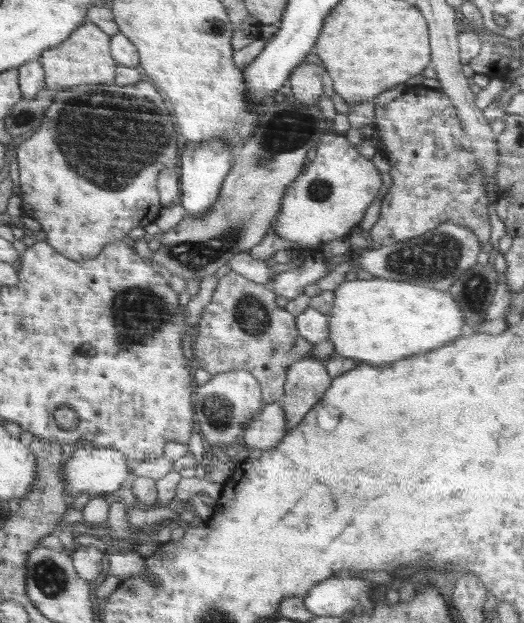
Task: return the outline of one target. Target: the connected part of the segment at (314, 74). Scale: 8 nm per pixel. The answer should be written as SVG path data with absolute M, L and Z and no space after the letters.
M306 60L301 62L288 79L292 88L292 98L305 104L317 103L311 97L323 93L321 85L323 73L325 73L324 64L311 64Z

